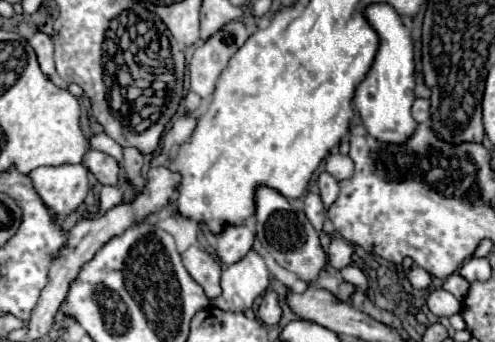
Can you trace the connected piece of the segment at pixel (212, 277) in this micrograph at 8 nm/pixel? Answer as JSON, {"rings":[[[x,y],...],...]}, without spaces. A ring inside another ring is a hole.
{"rings":[[[191,246],[189,250],[185,250],[181,254],[183,264],[187,268],[187,272],[191,274],[191,278],[203,286],[207,298],[217,298],[221,294],[221,286],[219,286],[219,278],[221,278],[221,264],[207,254],[205,250]]]}

